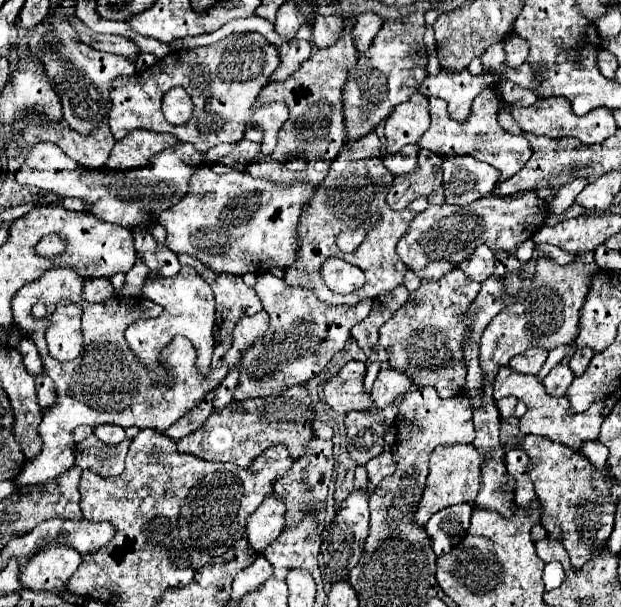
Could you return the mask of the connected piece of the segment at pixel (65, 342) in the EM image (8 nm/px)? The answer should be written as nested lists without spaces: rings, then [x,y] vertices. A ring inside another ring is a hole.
[[[64,303],[50,315],[50,325],[46,331],[46,341],[50,355],[58,361],[72,361],[82,353],[82,329],[80,329],[80,307],[74,303]]]

